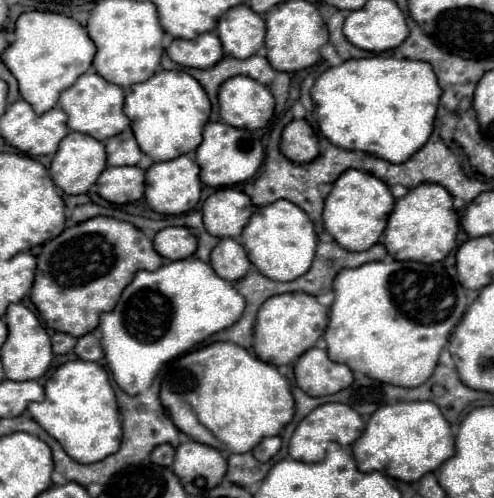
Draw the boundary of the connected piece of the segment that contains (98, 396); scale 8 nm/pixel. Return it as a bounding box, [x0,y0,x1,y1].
[28,362,122,464]

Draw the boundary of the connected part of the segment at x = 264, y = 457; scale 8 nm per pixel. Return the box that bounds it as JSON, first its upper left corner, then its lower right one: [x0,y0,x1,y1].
[254,436,280,462]

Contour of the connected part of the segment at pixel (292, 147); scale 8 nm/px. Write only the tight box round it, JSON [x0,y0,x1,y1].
[280,120,318,162]

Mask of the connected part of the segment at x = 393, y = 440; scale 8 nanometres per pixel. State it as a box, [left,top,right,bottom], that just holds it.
[352,402,454,482]

